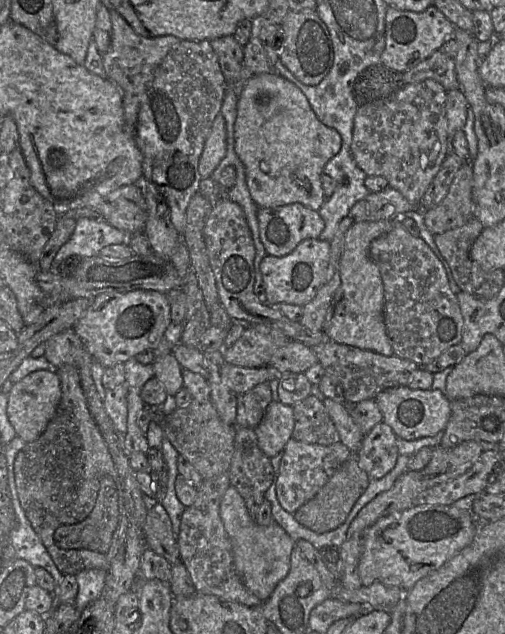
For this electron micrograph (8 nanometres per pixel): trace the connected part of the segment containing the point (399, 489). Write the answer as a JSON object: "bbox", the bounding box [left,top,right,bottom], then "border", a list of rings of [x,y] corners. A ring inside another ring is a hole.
{"bbox":[338,441,484,590],"border":[[[466,441],[453,448],[444,448],[439,445],[433,449],[432,457],[423,469],[405,472],[397,478],[392,488],[378,494],[367,503],[348,527],[346,540],[338,547],[343,563],[343,572],[338,583],[350,590],[356,590],[362,586],[358,573],[358,564],[362,556],[364,534],[367,528],[382,517],[416,506],[416,498],[420,493],[465,473],[477,461],[483,451],[484,449],[477,441]]]}

